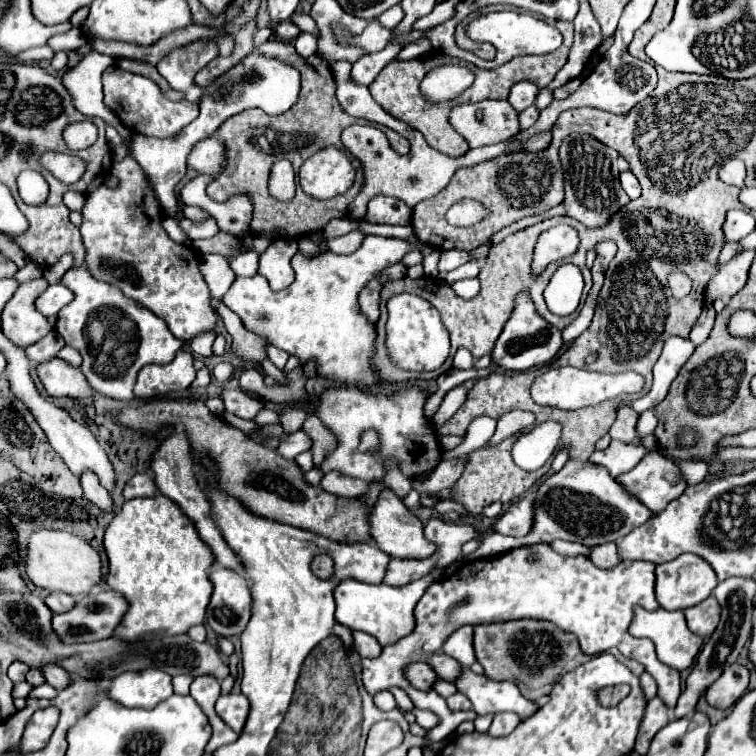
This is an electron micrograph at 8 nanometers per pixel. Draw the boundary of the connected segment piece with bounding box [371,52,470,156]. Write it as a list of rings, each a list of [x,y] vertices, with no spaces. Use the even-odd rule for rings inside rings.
[[[433,52],[429,56],[419,56],[419,58],[413,58],[413,60],[393,60],[375,78],[375,82],[371,84],[371,92],[373,92],[375,100],[381,106],[385,106],[385,110],[391,116],[395,116],[395,118],[407,122],[409,126],[413,126],[415,130],[423,132],[423,136],[425,136],[429,146],[433,146],[435,150],[439,150],[443,154],[451,154],[453,156],[453,154],[459,152],[459,156],[461,156],[461,152],[467,152],[470,148],[465,138],[458,134],[453,129],[453,126],[449,124],[449,112],[453,108],[451,102],[445,102],[445,104],[439,104],[439,106],[431,106],[429,102],[425,102],[419,96],[419,85],[421,80],[423,80],[423,76],[429,70],[433,70],[435,66],[439,66],[439,64],[443,64],[447,60],[455,60],[455,58],[451,58],[447,54],[441,54],[441,52]],[[441,148],[447,148],[447,152],[441,150]]]

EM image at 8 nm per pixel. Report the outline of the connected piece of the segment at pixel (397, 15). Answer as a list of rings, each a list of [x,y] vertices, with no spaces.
[[[393,6],[393,8],[389,8],[389,10],[385,10],[385,14],[381,14],[381,16],[377,16],[375,20],[381,24],[381,26],[385,26],[385,28],[395,28],[401,20],[403,20],[403,10],[401,10],[401,6]]]

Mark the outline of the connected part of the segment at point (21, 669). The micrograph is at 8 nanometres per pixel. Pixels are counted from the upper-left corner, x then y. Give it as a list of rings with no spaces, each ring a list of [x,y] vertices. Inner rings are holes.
[[[15,660],[15,662],[9,666],[9,678],[11,678],[13,682],[21,682],[21,680],[25,680],[27,670],[29,670],[29,666],[27,666],[27,664],[23,664],[23,662]]]

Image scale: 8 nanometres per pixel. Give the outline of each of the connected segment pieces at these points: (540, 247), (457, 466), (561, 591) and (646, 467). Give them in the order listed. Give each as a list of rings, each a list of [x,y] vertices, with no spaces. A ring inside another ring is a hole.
[[[555,226],[539,234],[537,246],[533,250],[531,274],[539,276],[551,262],[559,258],[569,258],[579,248],[579,236],[571,226]]]
[[[465,458],[441,462],[441,464],[433,470],[433,474],[431,474],[431,478],[429,478],[427,482],[417,482],[417,480],[415,480],[415,482],[413,482],[413,488],[415,488],[417,492],[431,492],[431,494],[437,494],[437,492],[441,492],[441,490],[445,490],[445,488],[451,488],[451,486],[457,482],[457,478],[461,476],[463,464],[465,464]]]
[[[545,542],[521,546],[493,558],[475,560],[473,564],[465,562],[453,576],[441,578],[427,588],[415,608],[417,624],[409,636],[401,638],[393,646],[383,648],[383,654],[379,658],[363,660],[363,686],[371,696],[393,686],[405,688],[417,708],[431,710],[441,718],[439,724],[427,734],[427,740],[441,742],[449,738],[461,722],[475,720],[477,712],[453,712],[449,710],[445,698],[441,698],[437,692],[421,692],[413,688],[403,676],[405,666],[411,662],[425,662],[431,654],[439,652],[445,638],[449,638],[449,634],[463,624],[475,626],[517,618],[539,618],[553,620],[561,630],[573,632],[579,638],[581,650],[585,650],[585,654],[601,654],[617,648],[625,658],[641,662],[645,670],[657,680],[657,696],[667,704],[669,710],[673,710],[681,694],[679,672],[657,660],[653,642],[645,638],[633,638],[629,634],[635,606],[641,606],[645,610],[659,608],[659,602],[655,600],[655,564],[651,562],[623,560],[611,570],[601,570],[593,566],[589,558],[561,556]],[[529,556],[535,556],[535,562],[529,562]],[[605,606],[609,608],[605,610]]]
[[[657,450],[645,454],[631,472],[621,474],[617,480],[655,514],[665,510],[665,506],[687,488],[679,466]]]

